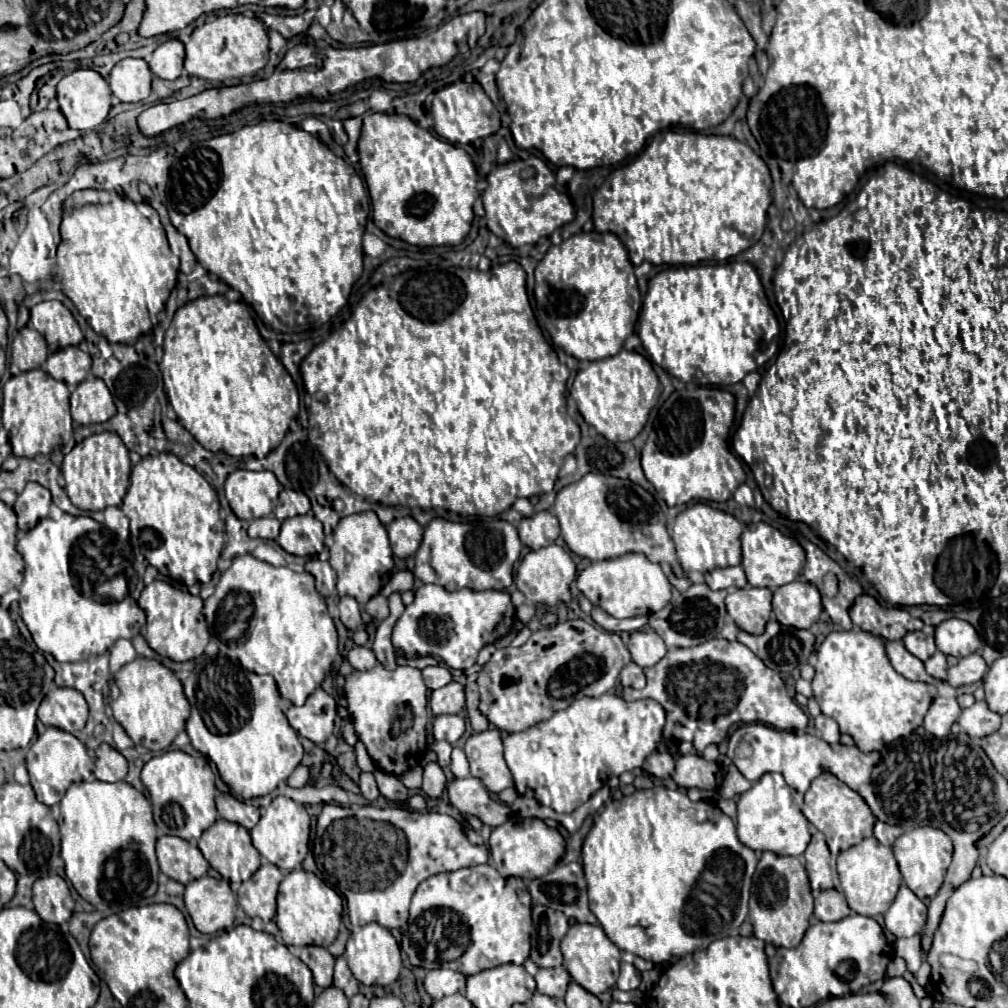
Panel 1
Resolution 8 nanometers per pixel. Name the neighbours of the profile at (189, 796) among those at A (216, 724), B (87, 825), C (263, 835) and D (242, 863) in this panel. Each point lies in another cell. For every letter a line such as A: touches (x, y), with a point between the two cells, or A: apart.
A: touches (210, 762)
B: touches (152, 815)
C: apart
D: touches (207, 829)

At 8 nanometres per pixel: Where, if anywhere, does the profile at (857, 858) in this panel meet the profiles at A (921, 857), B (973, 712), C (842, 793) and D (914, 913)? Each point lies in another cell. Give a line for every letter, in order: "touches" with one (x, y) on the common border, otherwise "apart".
A: touches (894, 856)
B: apart
C: touches (853, 845)
D: touches (892, 901)

